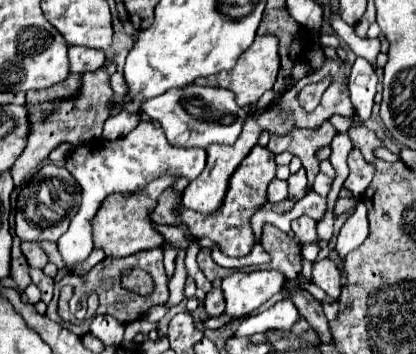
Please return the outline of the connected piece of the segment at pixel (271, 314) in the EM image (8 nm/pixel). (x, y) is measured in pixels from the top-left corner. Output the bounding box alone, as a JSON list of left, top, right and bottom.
[233,298,301,336]

